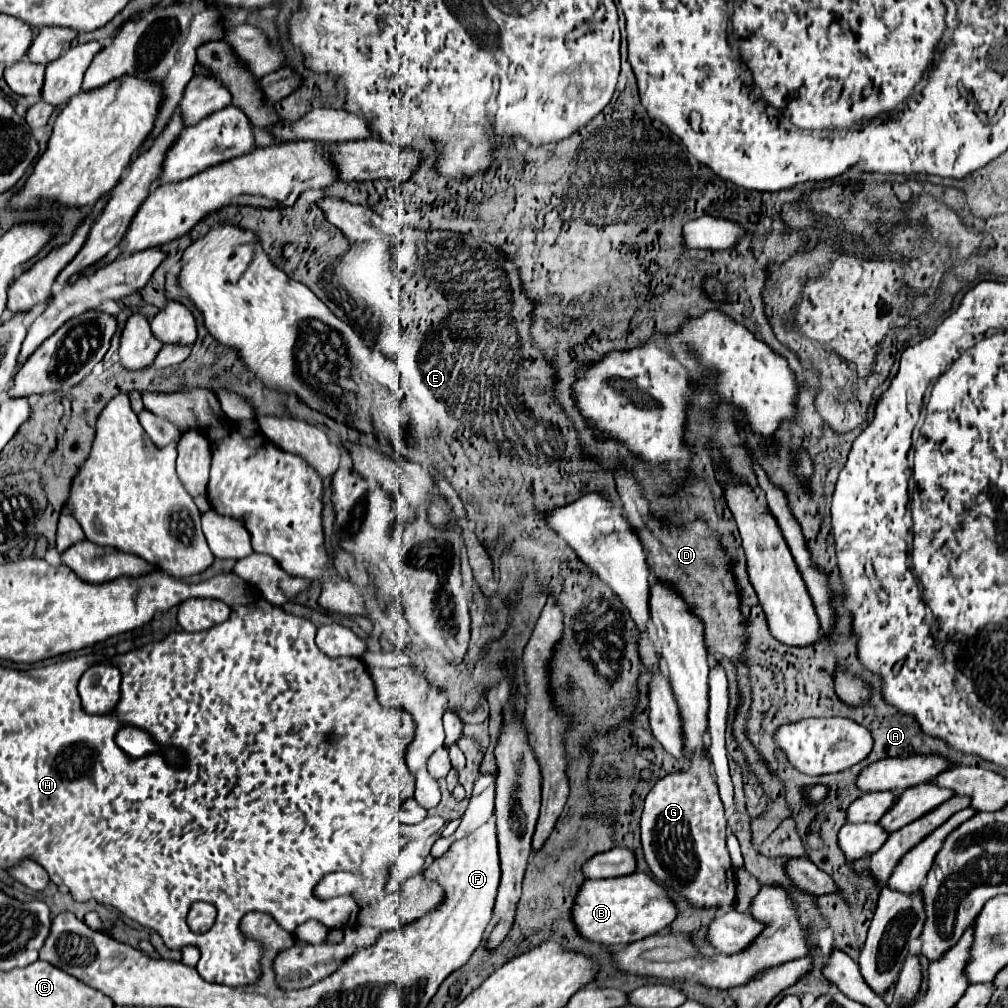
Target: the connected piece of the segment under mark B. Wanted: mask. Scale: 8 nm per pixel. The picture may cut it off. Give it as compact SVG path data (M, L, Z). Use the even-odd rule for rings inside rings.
M632 873L614 879L586 881L576 897L574 923L578 931L596 943L604 945L628 945L660 933L670 927L678 915L678 907L662 885L658 885L648 873Z

